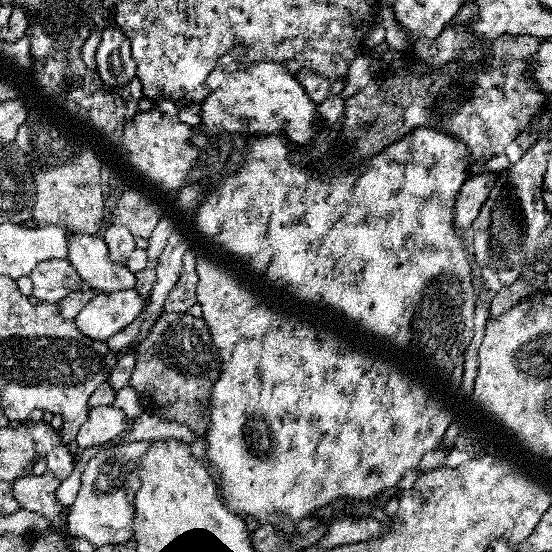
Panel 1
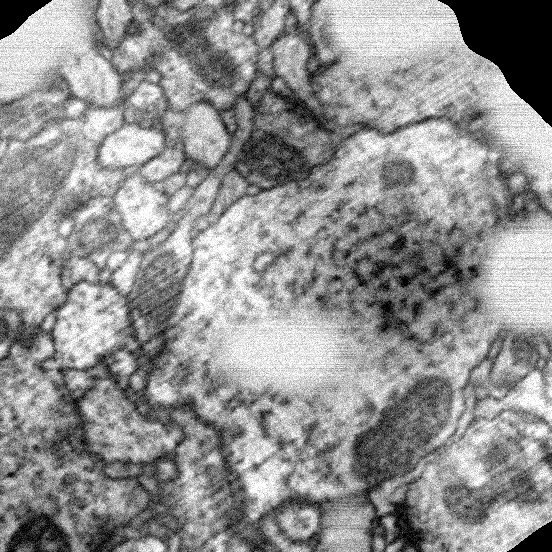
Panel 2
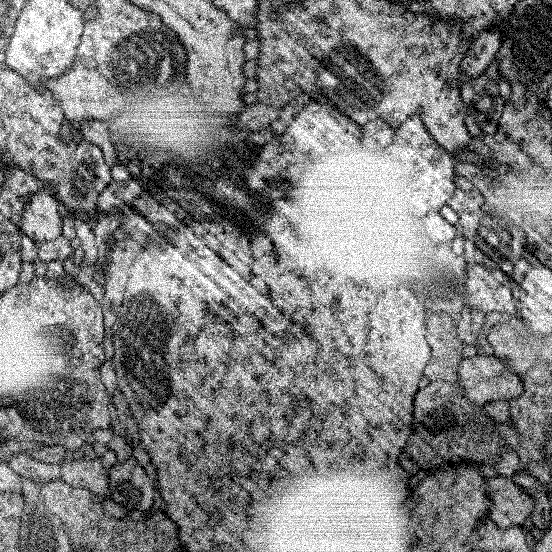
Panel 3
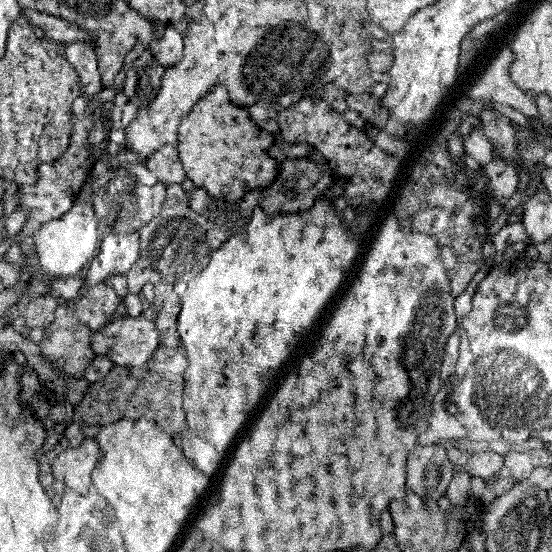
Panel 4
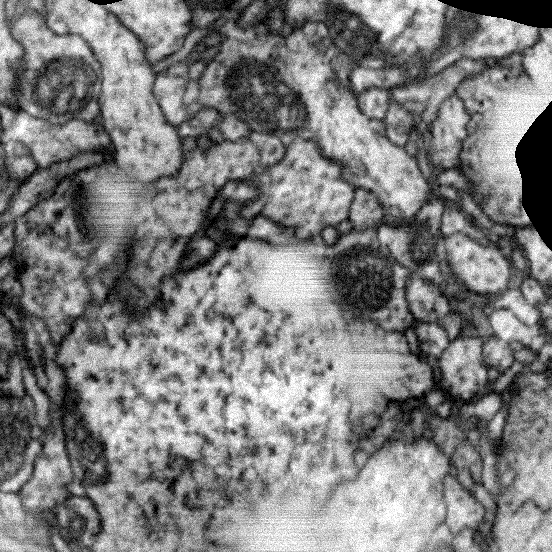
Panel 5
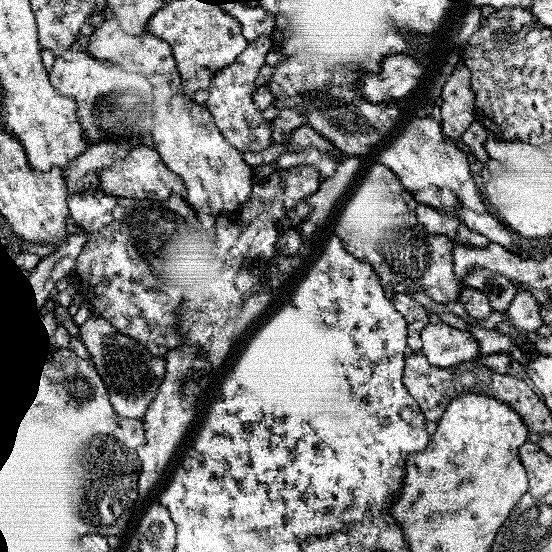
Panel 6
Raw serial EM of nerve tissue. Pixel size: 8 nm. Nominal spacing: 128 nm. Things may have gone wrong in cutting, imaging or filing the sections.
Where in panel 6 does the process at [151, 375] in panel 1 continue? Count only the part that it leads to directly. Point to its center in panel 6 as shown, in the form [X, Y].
[433, 388]

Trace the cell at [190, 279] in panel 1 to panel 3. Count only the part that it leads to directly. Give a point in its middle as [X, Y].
[442, 367]

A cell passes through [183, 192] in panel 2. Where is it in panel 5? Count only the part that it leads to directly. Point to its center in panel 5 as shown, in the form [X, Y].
[395, 342]

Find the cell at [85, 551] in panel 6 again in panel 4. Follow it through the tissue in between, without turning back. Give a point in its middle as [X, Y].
[519, 463]

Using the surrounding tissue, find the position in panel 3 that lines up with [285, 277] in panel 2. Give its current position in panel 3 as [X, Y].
[334, 350]

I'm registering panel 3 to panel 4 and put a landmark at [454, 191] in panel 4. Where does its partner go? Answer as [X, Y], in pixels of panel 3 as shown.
[133, 217]

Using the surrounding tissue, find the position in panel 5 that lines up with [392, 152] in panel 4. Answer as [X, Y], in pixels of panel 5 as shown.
[154, 175]

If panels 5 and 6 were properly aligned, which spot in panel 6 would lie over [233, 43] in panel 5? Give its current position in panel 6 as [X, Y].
[278, 51]

